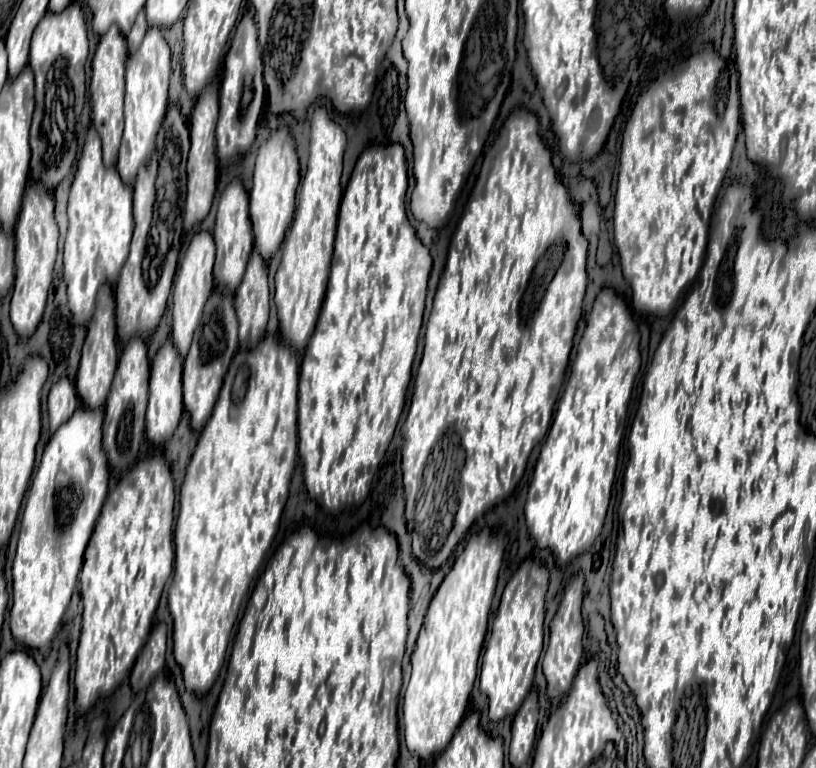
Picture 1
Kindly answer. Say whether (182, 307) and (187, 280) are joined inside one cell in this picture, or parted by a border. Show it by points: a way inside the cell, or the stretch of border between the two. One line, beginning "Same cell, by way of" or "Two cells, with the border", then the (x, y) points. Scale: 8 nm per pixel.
Same cell, by way of (187, 297)

